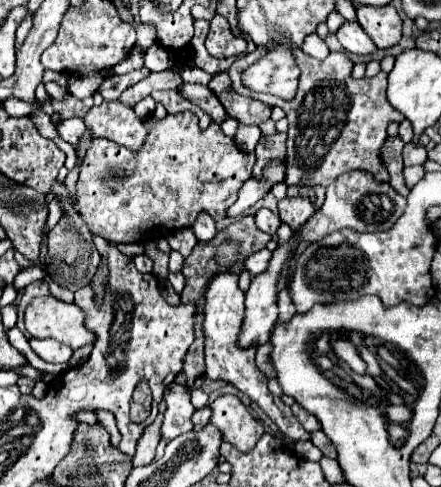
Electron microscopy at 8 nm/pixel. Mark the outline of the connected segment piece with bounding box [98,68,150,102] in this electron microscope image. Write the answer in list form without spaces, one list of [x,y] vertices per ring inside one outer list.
[[[132,70],[132,72],[128,72],[128,74],[122,74],[122,76],[108,76],[102,84],[100,84],[100,88],[98,88],[98,92],[102,94],[102,98],[106,100],[106,102],[112,102],[112,100],[118,100],[120,98],[120,94],[126,90],[126,88],[130,88],[130,86],[134,86],[136,82],[140,82],[142,78],[146,78],[150,72],[148,70]]]

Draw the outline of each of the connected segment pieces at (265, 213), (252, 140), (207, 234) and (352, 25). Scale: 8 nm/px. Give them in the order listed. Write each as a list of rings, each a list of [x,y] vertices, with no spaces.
[[[260,208],[256,212],[256,226],[262,230],[262,232],[268,232],[268,234],[276,234],[276,230],[280,228],[282,220],[278,214],[274,214],[272,210],[266,210],[266,208]]]
[[[238,124],[234,142],[238,144],[238,148],[240,148],[242,152],[254,152],[258,140],[260,140],[260,128],[258,128],[258,126],[252,126],[252,124]]]
[[[206,212],[198,216],[198,220],[194,222],[192,230],[194,230],[194,234],[196,234],[196,238],[200,242],[210,242],[216,236],[216,224],[214,224],[212,216],[206,214]]]
[[[344,22],[336,36],[338,36],[342,48],[344,48],[346,52],[350,52],[350,54],[368,56],[368,54],[376,52],[374,42],[366,36],[366,32],[362,32],[362,28],[358,28],[356,22]]]

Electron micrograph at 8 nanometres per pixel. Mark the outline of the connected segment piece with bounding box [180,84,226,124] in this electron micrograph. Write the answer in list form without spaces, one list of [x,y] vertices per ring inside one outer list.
[[[182,84],[180,92],[184,98],[188,98],[190,102],[194,102],[196,106],[200,106],[210,118],[212,122],[220,124],[226,120],[226,110],[222,108],[222,104],[218,102],[218,98],[214,96],[214,92],[210,92],[208,86],[200,86],[200,84]]]

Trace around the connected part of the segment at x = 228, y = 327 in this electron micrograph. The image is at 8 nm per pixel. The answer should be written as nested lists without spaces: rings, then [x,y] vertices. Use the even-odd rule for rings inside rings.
[[[224,272],[222,276],[214,276],[206,290],[206,308],[204,308],[204,334],[206,334],[206,376],[212,380],[224,380],[236,386],[240,392],[248,394],[278,426],[278,430],[294,440],[304,442],[310,440],[310,434],[302,428],[302,424],[294,418],[292,410],[268,390],[268,378],[258,370],[254,362],[256,348],[242,350],[238,346],[238,334],[242,330],[244,320],[244,292],[238,288],[238,276],[232,272]]]

